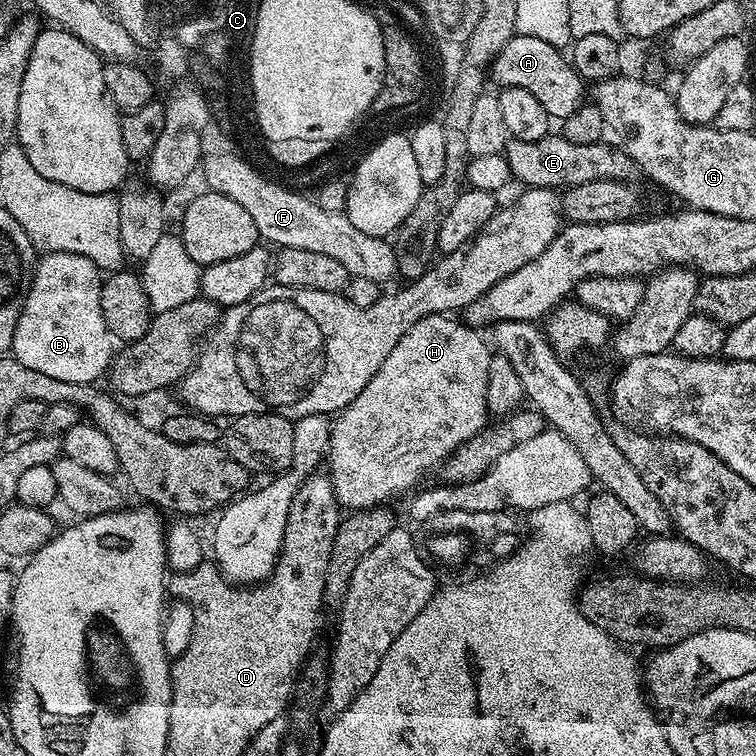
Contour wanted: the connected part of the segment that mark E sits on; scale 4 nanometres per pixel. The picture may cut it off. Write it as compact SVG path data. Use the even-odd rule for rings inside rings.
M549 134L538 138L538 142L522 142L521 140L509 139L508 144L504 147L502 155L506 158L506 162L510 166L512 171L512 180L518 182L521 180L521 185L527 186L529 188L551 188L553 190L563 190L565 188L570 188L574 184L581 184L582 182L594 182L595 180L628 180L631 177L631 172L634 172L634 165L632 160L625 154L623 148L619 146L613 146L611 148L608 142L601 142L598 144L591 144L590 146L578 146L578 142L570 142L562 134Z

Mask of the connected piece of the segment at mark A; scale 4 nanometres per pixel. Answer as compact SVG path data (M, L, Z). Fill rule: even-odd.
M516 34L512 40L506 42L500 53L493 58L490 65L491 83L496 83L500 88L521 88L530 90L546 114L553 121L562 122L580 105L585 103L585 81L572 69L571 59L561 49L550 46L550 42L542 42L542 38L530 38Z

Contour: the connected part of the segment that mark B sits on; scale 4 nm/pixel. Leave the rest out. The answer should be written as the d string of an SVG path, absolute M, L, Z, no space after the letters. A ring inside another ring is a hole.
M80 252L67 254L66 258L53 258L44 254L36 261L36 273L18 314L18 326L14 326L11 355L22 366L38 370L50 378L59 378L61 382L78 382L79 384L96 384L99 376L109 371L114 355L114 337L102 318L100 305L100 285L102 270L95 260L86 258Z

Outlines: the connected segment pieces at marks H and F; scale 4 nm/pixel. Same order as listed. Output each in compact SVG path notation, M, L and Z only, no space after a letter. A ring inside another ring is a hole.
M451 315L423 316L402 334L402 342L390 350L390 358L378 366L378 374L366 382L366 390L335 417L326 455L326 472L332 477L334 494L341 509L374 508L399 492L415 489L415 484L431 468L433 471L459 444L486 427L487 420L484 419L490 416L486 386L492 356L489 345L486 340L484 345L480 335L477 329L469 328Z
M222 156L222 160L209 161L203 167L210 191L225 194L245 207L250 218L254 218L254 226L258 226L261 241L276 244L277 249L293 248L326 254L342 262L349 277L370 278L370 282L378 282L381 286L387 285L387 280L397 279L397 249L392 249L385 237L362 234L362 230L350 222L347 212L324 210L315 199L306 198L292 188L282 192L281 188L266 184L238 160L228 160L226 156Z

